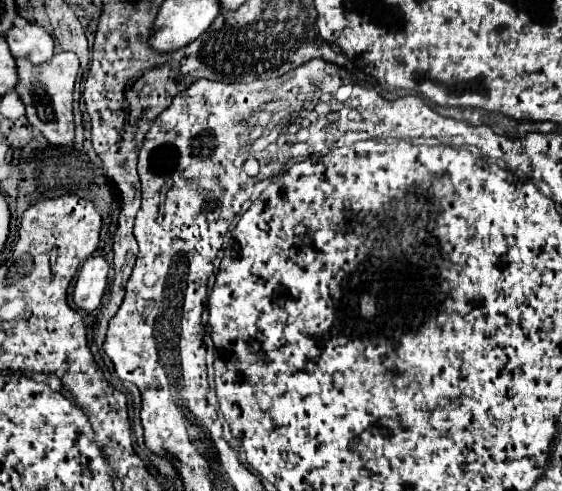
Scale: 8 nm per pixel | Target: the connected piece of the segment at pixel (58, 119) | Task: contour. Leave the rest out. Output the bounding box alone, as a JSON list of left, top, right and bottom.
[17,51,79,147]

